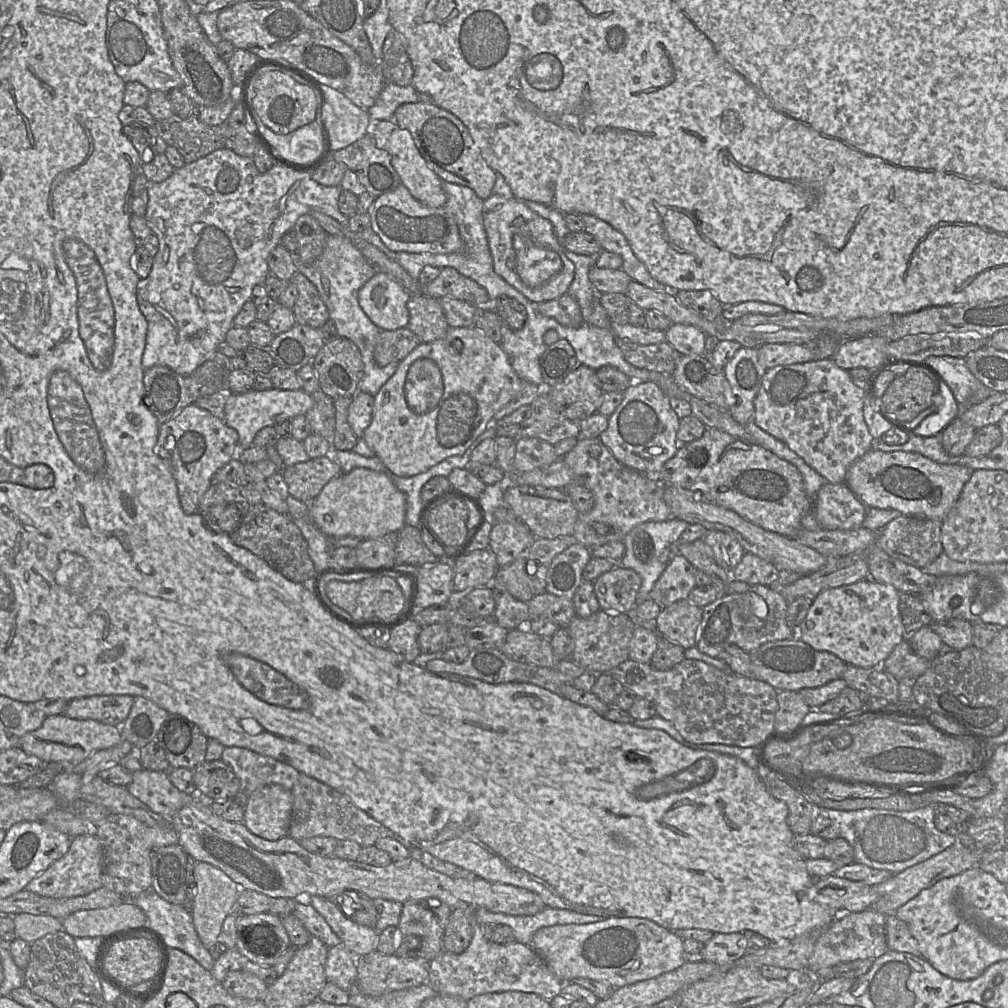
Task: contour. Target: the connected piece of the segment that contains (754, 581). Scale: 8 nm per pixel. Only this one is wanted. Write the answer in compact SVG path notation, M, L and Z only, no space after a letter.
M745 552L730 575L733 580L745 582L751 586L761 584L776 588L780 571L762 558Z

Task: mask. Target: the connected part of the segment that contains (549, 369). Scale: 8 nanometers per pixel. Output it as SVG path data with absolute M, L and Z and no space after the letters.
M559 339L554 344L547 346L540 358L544 386L552 388L573 371L578 364L574 349L568 341Z

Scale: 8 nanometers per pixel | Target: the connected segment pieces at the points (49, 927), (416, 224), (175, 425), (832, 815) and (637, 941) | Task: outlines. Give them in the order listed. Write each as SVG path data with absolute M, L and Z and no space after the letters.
M20 913L12 917L16 936L28 943L63 929L62 920L49 915Z
M402 184L375 199L370 220L371 228L393 252L450 254L463 246L453 215L443 207L432 208L419 202Z
M189 405L159 427L156 453L171 471L185 514L198 513L199 503L213 482L213 475L239 452L238 433L207 410Z
M929 806L911 811L865 808L843 811L818 807L840 830L854 850L854 862L893 874L921 863L956 843L956 836L941 832L934 823L937 811Z
M605 917L601 921L588 924L544 927L534 933L531 947L564 983L575 978L589 978L608 983L615 989L656 978L681 967L687 962L684 954L684 940L676 932L670 931L649 919L636 917Z

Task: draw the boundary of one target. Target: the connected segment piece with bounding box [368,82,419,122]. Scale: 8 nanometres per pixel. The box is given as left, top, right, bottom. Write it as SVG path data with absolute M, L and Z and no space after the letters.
M386 82L376 102L368 109L368 114L373 122L393 120L400 105L419 101L417 94L411 85L399 86Z

